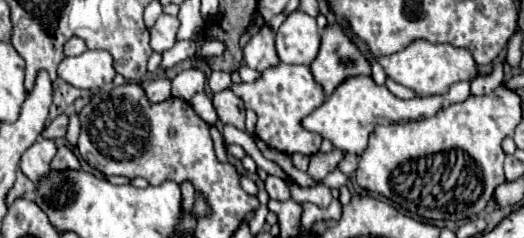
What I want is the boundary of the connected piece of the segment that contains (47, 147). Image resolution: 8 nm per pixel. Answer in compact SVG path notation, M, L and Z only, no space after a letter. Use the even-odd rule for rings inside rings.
M36 140L20 158L20 170L36 184L42 176L50 172L50 160L56 154L56 144L52 140Z

